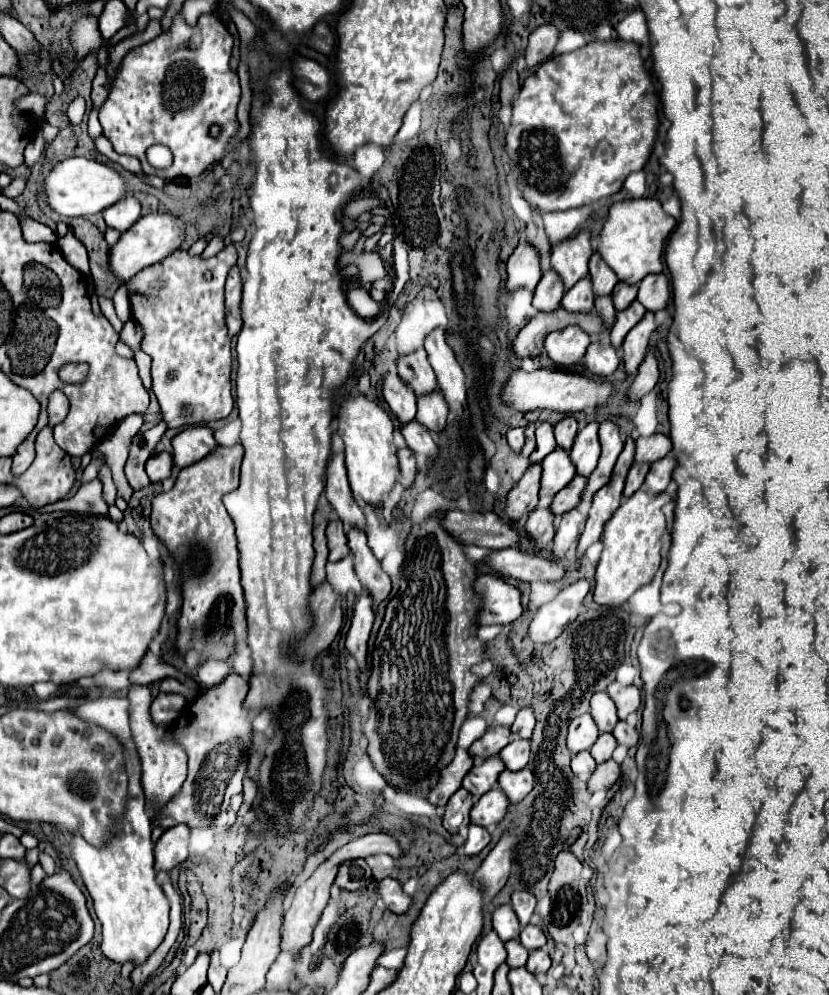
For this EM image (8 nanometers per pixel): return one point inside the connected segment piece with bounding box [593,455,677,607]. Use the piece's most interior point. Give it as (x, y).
(631, 555)

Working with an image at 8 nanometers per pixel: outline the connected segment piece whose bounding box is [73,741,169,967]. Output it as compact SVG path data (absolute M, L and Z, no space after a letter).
M127 741L123 751L127 755L129 771L129 801L119 823L119 831L111 837L109 845L101 849L89 845L79 835L73 835L73 859L81 871L83 883L93 897L95 913L103 925L103 955L119 965L131 963L139 967L161 945L167 933L169 901L161 885L155 881L157 871L151 841L151 817L145 811L145 797L139 781L141 767L133 741Z

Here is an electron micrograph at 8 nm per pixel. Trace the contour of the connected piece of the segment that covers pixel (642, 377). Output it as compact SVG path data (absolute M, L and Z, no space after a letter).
M649 349L643 363L639 365L639 373L629 389L629 397L641 399L645 393L649 393L657 385L657 381L659 381L659 365L657 365L653 349Z

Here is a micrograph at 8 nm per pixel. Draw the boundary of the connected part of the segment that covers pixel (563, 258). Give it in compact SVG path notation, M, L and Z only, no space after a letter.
M581 229L577 235L551 247L551 267L563 279L565 291L587 275L587 263L591 257L589 239L591 239L589 229Z

